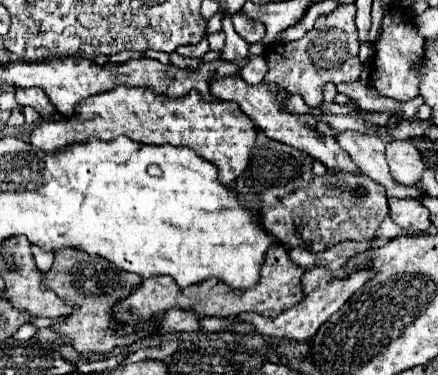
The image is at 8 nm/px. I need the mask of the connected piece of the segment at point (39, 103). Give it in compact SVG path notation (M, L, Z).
M28 88L28 90L16 90L16 100L22 106L32 106L44 120L48 120L56 108L48 102L48 98L44 96L44 90L36 90L36 88Z

